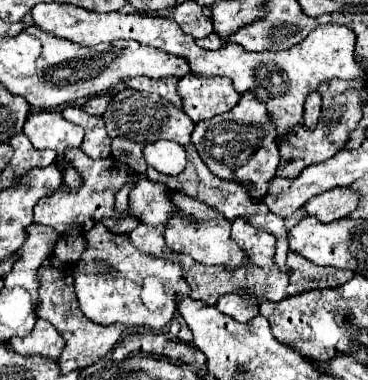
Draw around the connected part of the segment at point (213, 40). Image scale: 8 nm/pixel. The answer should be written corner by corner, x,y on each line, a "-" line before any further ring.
211,32
207,38
197,40
197,44
199,44
201,48
205,48
205,50
217,50
217,48
223,46
223,40
219,38
219,34
213,34
213,32

